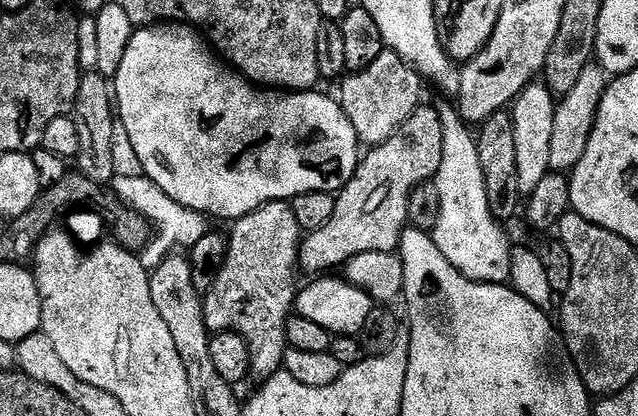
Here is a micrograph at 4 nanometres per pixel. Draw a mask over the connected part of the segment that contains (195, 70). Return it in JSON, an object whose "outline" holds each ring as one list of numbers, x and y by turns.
{"outline":[[160,23,139,27,132,32,129,39,129,47,125,47,125,55,121,59,121,67,117,67,113,78,113,100,117,106,117,121,127,132,127,141,139,160,138,168,169,199,177,199,181,207,189,207,193,211,212,218,224,217,227,223,234,223,240,217,251,213,257,207,261,207,266,201,290,202,292,197,305,195,309,191,325,191,338,194,345,188,351,176,357,171,361,160,361,142,357,131,353,131,353,123,345,115,343,106,334,96,326,97,320,91,268,91,263,87,256,87,246,77,232,71,212,50,208,42,202,36,197,35,196,30,186,23]]}

